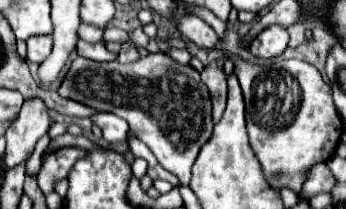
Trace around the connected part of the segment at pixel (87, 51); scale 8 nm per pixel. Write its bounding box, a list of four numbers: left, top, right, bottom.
[77,40,117,62]

